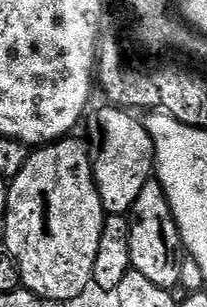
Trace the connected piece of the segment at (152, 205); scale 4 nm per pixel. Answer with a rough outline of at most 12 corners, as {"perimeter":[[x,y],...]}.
{"perimeter":[[158,182],[129,213],[132,269],[168,290],[182,278],[179,228]]}

